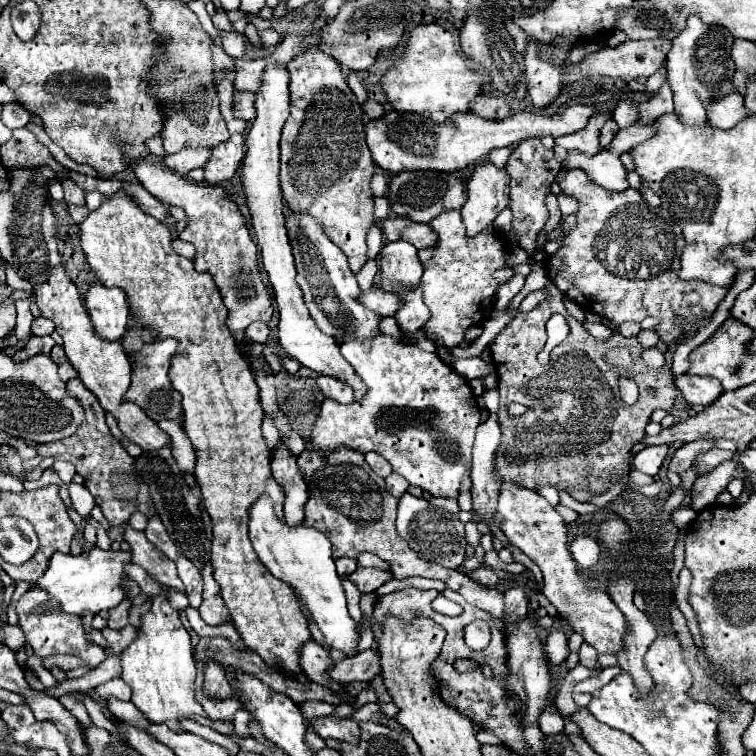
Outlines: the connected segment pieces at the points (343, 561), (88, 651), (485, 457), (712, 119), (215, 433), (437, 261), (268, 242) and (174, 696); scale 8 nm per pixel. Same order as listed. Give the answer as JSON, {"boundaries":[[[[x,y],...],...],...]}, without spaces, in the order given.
{"boundaries":[[[[337,558],[337,574],[339,576],[349,576],[355,568],[357,568],[357,560],[355,558]]],[[[33,590],[33,592],[23,594],[23,598],[17,604],[19,626],[23,628],[27,644],[33,648],[33,652],[39,658],[47,658],[47,656],[55,656],[55,654],[75,654],[75,656],[83,658],[83,662],[87,666],[91,666],[91,668],[99,666],[105,660],[105,652],[103,652],[101,646],[97,646],[97,644],[93,644],[93,642],[87,640],[87,634],[85,634],[85,630],[81,626],[79,616],[69,616],[69,614],[63,614],[59,610],[51,610],[51,612],[45,612],[45,614],[29,614],[29,610],[33,608],[33,604],[35,602],[45,602],[45,598],[47,598],[45,592]]],[[[489,414],[487,422],[477,426],[477,440],[473,444],[473,464],[471,464],[471,480],[473,480],[473,510],[493,516],[497,506],[497,496],[501,490],[501,482],[497,478],[495,456],[501,444],[501,430],[497,424],[497,414]]],[[[731,92],[729,96],[721,96],[721,100],[713,100],[709,104],[709,124],[729,130],[739,124],[747,116],[743,106],[743,96],[739,92]]],[[[123,188],[105,196],[101,206],[87,214],[79,224],[79,238],[97,278],[105,286],[119,286],[127,292],[137,324],[157,330],[159,338],[173,336],[179,340],[169,378],[183,396],[183,428],[197,456],[193,474],[203,494],[203,506],[213,522],[213,576],[221,586],[223,602],[245,646],[271,666],[299,672],[299,648],[311,640],[307,620],[299,610],[299,598],[293,588],[277,580],[257,560],[247,532],[247,510],[261,494],[269,494],[279,514],[285,512],[289,524],[299,524],[303,522],[303,506],[309,494],[285,436],[279,438],[273,458],[269,456],[271,450],[261,434],[263,408],[259,404],[259,386],[225,324],[227,308],[213,278],[197,272],[191,260],[179,256],[171,246],[173,234],[169,226],[143,212]]],[[[449,210],[429,222],[433,232],[437,232],[437,244],[433,248],[423,248],[419,250],[419,260],[423,264],[423,276],[421,276],[421,288],[423,288],[423,300],[431,310],[429,322],[425,322],[423,332],[427,336],[435,336],[435,346],[437,348],[451,348],[459,346],[465,340],[465,330],[469,326],[481,324],[483,320],[489,318],[493,310],[493,296],[497,294],[497,286],[501,286],[495,278],[493,272],[499,268],[505,268],[505,240],[501,238],[501,232],[491,224],[485,228],[485,232],[479,232],[477,236],[469,238],[465,232],[465,226],[461,222],[461,212],[459,210]]],[[[267,64],[267,68],[261,74],[261,88],[255,94],[255,110],[257,118],[247,132],[245,144],[247,144],[247,156],[243,160],[243,186],[249,202],[249,210],[253,214],[253,228],[257,234],[257,244],[261,250],[263,268],[267,270],[269,282],[273,286],[275,304],[279,310],[279,346],[293,356],[297,362],[307,366],[309,370],[317,374],[335,376],[347,384],[353,386],[355,398],[359,400],[365,394],[363,382],[357,378],[355,370],[349,366],[349,362],[341,356],[339,344],[333,336],[323,334],[309,310],[303,304],[303,292],[299,284],[295,282],[295,264],[291,254],[291,244],[285,232],[285,216],[283,216],[283,204],[281,204],[281,188],[279,188],[279,136],[281,128],[285,124],[285,118],[289,116],[289,70],[283,64]]],[[[165,586],[161,594],[147,596],[147,600],[151,602],[151,608],[141,614],[137,638],[119,654],[123,668],[121,678],[131,686],[131,702],[145,714],[147,720],[159,720],[171,730],[181,732],[181,718],[207,716],[193,690],[197,672],[191,638],[179,620],[179,612],[171,608]]]]}

